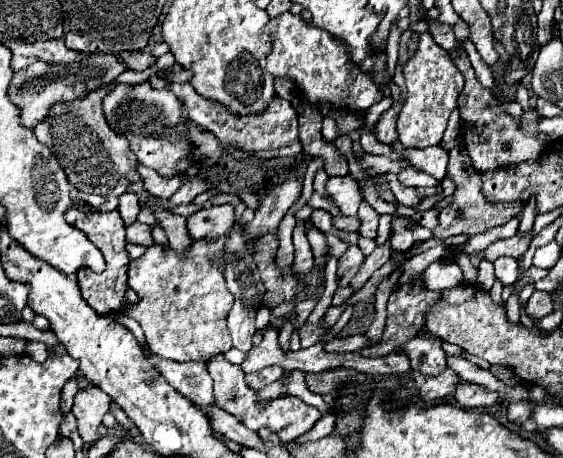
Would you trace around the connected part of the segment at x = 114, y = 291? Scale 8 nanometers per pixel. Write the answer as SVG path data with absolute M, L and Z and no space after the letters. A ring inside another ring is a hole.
M77 200L71 204L71 208L65 212L65 220L77 228L81 228L89 240L103 252L105 256L105 264L107 268L101 274L95 274L93 270L79 270L77 278L79 278L79 290L83 294L83 298L87 300L87 304L97 310L97 314L109 314L113 310L121 310L123 302L137 302L135 292L127 286L127 264L129 264L129 256L127 256L127 240L125 240L125 224L121 220L121 216L117 210L113 212L99 212L99 210L81 210L81 206L87 206L87 202Z

